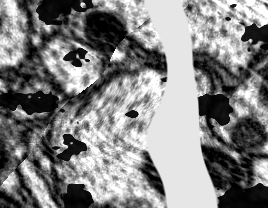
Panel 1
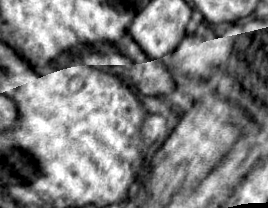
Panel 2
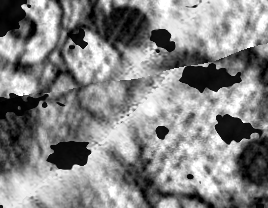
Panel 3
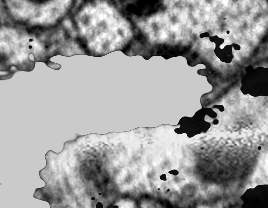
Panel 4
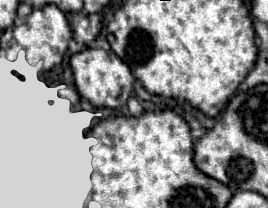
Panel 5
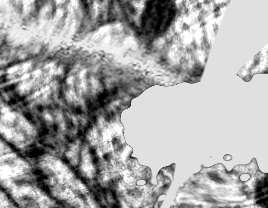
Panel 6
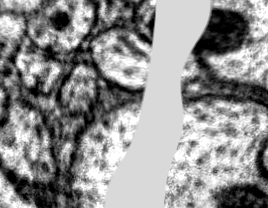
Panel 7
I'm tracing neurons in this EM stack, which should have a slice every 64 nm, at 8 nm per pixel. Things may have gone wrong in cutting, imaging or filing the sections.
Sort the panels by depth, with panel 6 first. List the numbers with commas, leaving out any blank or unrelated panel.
6, 5, 1, 7, 2, 4, 3

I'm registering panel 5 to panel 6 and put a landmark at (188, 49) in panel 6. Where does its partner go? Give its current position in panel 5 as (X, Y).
(166, 83)

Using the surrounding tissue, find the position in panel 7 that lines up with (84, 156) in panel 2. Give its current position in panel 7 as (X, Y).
(183, 189)

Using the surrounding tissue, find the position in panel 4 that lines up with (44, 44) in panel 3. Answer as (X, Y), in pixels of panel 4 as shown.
(57, 9)

